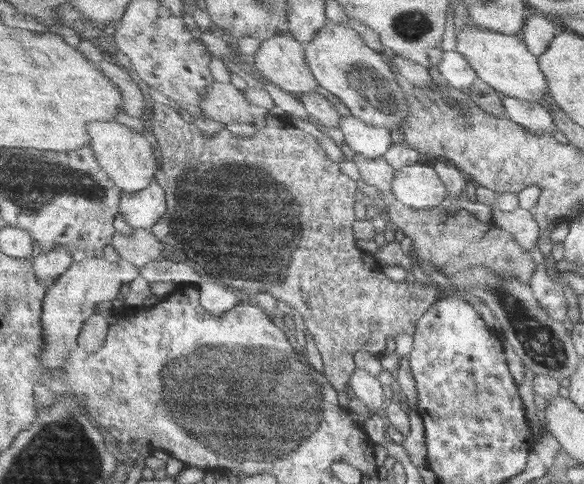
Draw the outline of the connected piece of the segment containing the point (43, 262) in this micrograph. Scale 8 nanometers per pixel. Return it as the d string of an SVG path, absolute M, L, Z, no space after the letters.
M58 244L49 252L41 252L40 255L33 258L36 275L40 279L40 283L48 289L57 282L62 274L69 270L74 261L72 253L62 244Z

